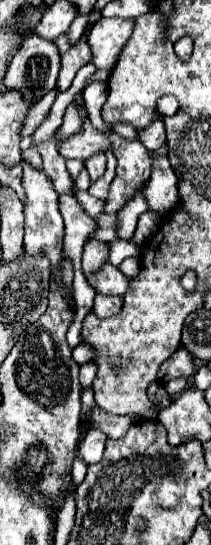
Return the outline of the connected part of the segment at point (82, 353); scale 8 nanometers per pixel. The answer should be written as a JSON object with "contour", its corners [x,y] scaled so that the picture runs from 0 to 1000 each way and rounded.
{"contour":[[[379,628],[351,642],[341,642],[341,657],[360,657],[360,664],[398,668],[427,664],[455,653],[455,639],[427,628]]]}

